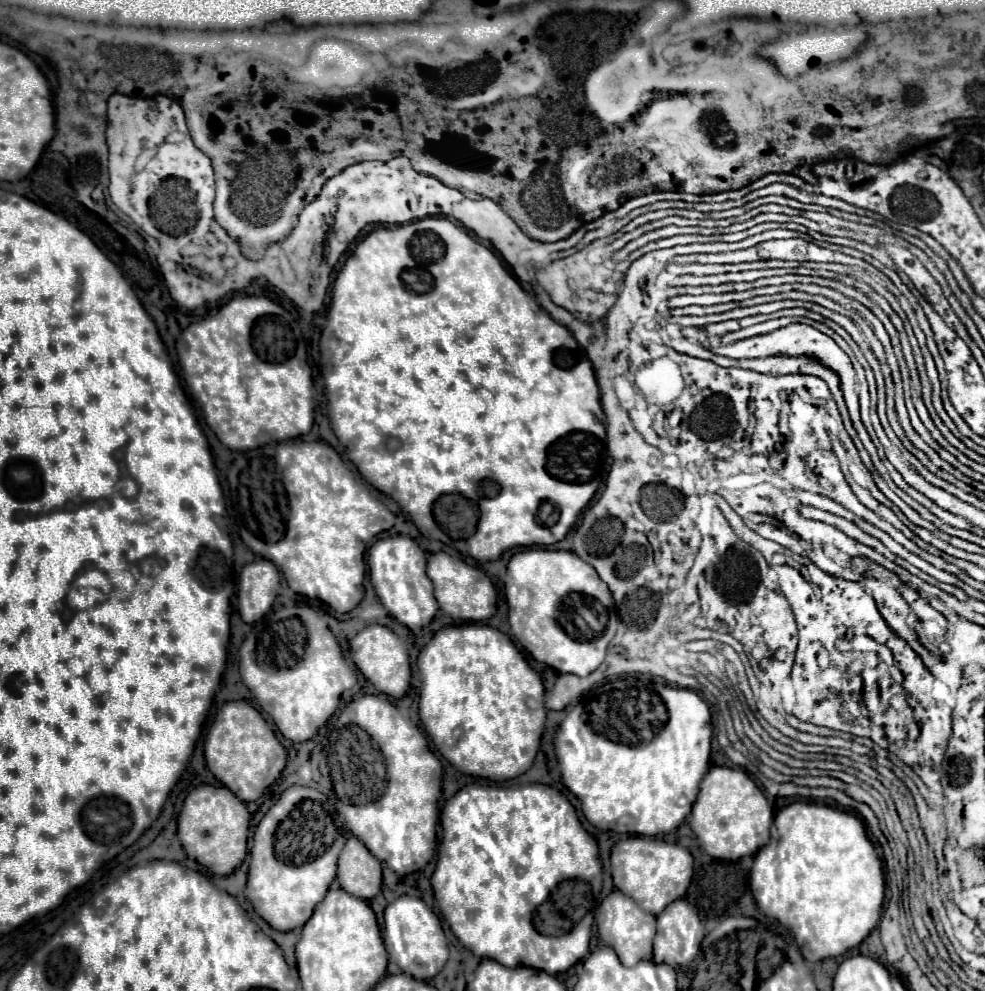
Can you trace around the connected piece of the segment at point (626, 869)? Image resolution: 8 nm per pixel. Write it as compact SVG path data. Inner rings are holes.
M646 836L622 838L611 850L611 872L613 884L633 898L645 912L661 914L667 904L685 896L693 876L693 856L687 848L677 843L663 842L662 839Z

